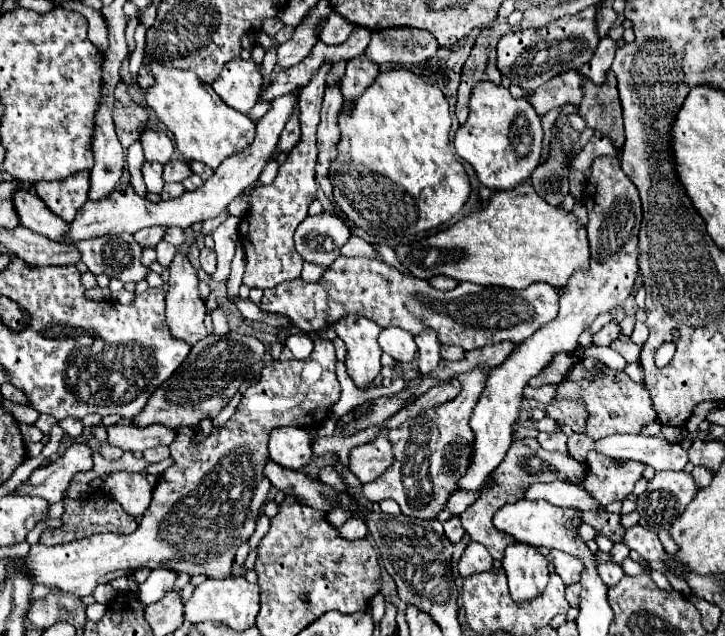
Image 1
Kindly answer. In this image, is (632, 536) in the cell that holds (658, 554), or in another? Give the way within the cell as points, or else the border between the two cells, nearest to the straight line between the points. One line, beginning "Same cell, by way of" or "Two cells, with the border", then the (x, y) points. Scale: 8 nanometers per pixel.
Same cell, by way of (649, 556)

